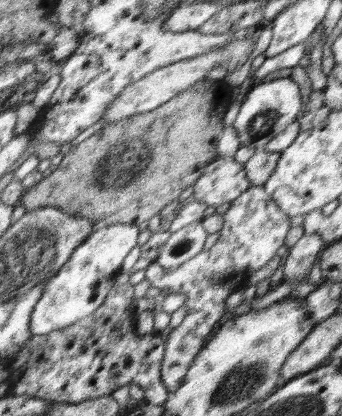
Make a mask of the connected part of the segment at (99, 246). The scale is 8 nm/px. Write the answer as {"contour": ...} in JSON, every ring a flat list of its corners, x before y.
{"contour":[[119,223,111,226,97,224,97,231,85,240,69,259,69,263,49,281,44,298,33,313,32,331,35,335,65,329,97,311,107,300,117,278,124,269,126,258,139,244,141,228,136,224]]}

